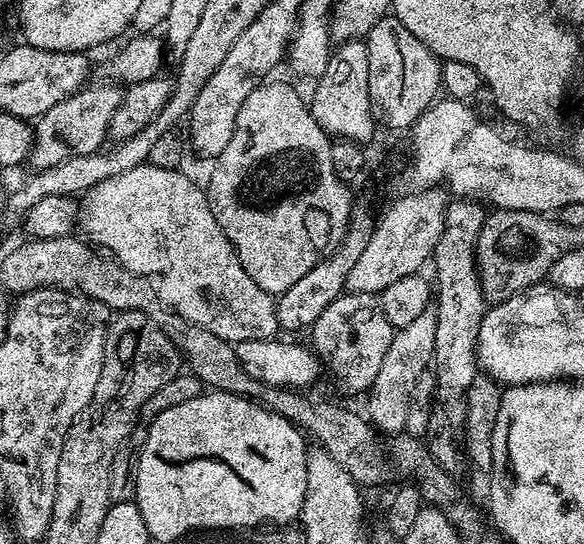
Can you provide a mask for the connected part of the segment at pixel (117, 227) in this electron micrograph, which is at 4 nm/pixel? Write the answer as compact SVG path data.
M144 162L133 166L133 170L125 170L125 174L117 174L113 178L105 178L105 182L97 182L97 186L93 186L88 192L82 193L78 223L81 228L87 231L85 236L88 241L94 242L100 249L106 250L133 274L149 278L149 282L153 282L153 286L163 304L172 308L177 314L181 314L181 318L209 330L210 334L215 334L217 337L237 345L242 340L270 340L280 331L274 297L261 289L261 286L257 285L257 282L254 282L253 278L246 273L244 267L241 266L240 259L237 258L235 248L228 240L228 236L221 230L217 218L213 217L206 191L199 184L187 178L182 170L161 170L161 166L153 166Z

